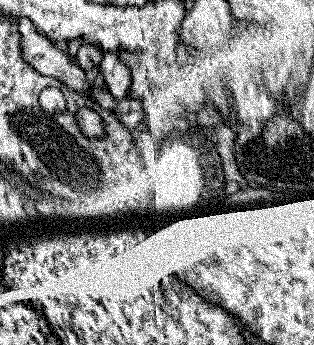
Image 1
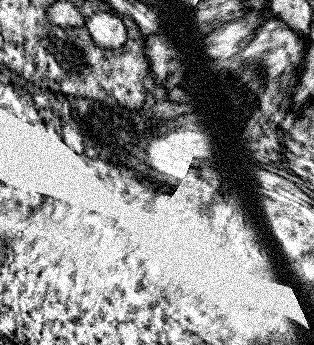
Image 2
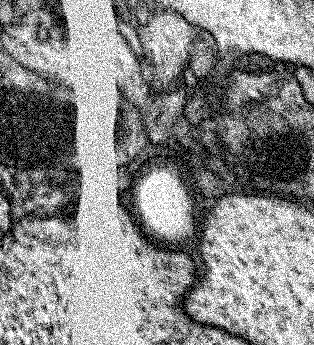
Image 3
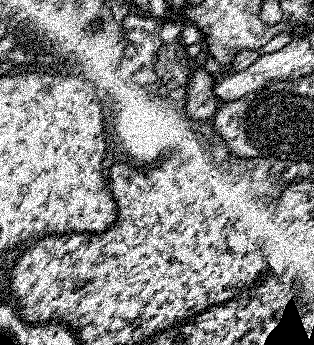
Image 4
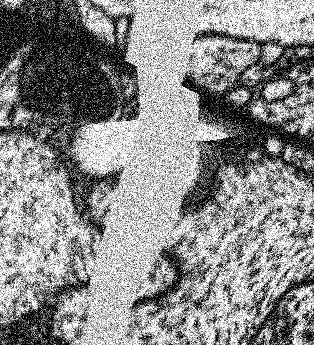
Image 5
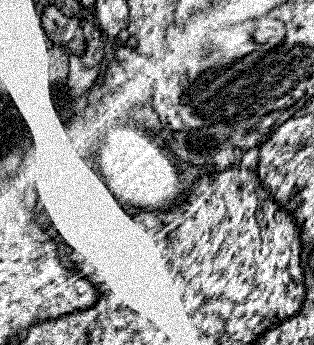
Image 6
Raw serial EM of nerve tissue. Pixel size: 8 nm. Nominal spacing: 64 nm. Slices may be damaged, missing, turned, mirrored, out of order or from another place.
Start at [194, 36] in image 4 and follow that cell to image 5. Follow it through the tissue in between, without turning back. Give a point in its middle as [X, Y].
[101, 30]

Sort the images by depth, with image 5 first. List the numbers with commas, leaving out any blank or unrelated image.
5, 2, 1, 6, 3, 4

